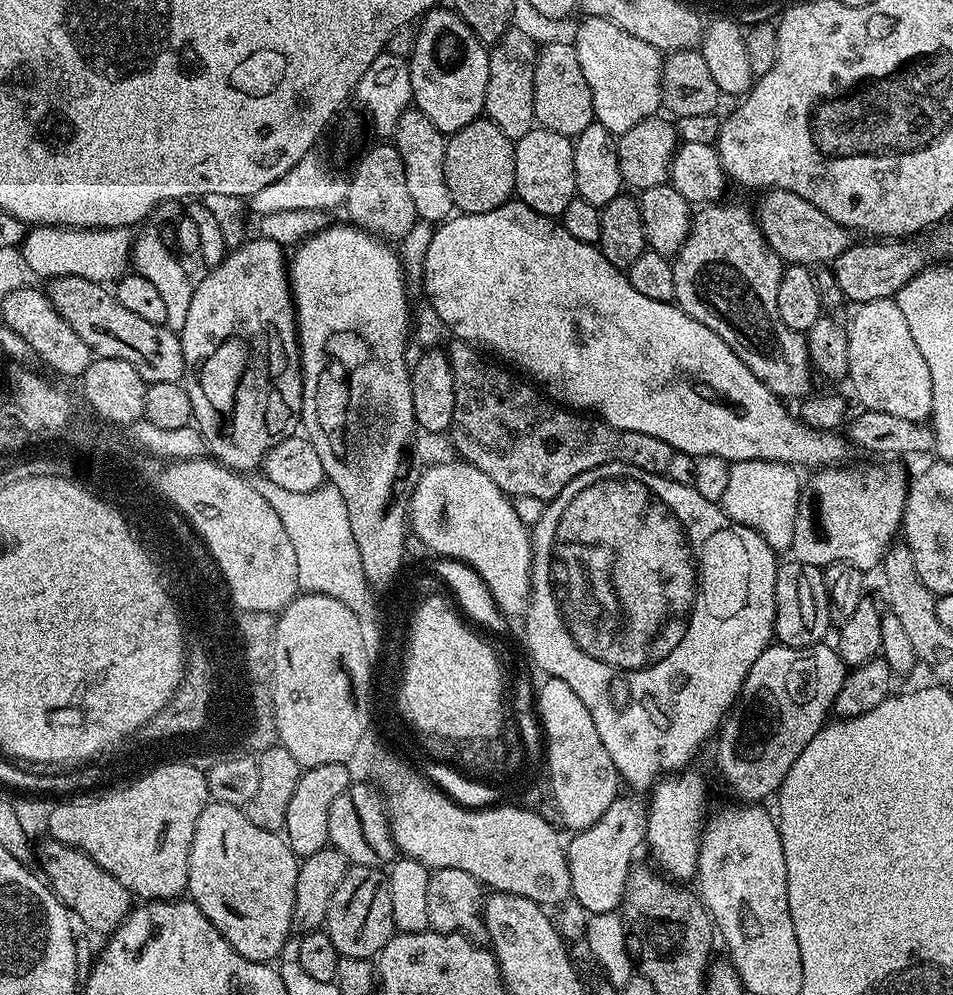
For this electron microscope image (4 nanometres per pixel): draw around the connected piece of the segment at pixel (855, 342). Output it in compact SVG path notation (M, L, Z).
M895 299L859 305L848 330L848 374L852 388L867 410L882 410L897 418L927 421L932 414L930 370L906 326L906 317Z

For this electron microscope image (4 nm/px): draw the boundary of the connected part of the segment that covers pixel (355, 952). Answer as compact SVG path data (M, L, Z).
M361 864L349 867L342 882L338 882L338 890L334 890L334 898L330 898L330 910L326 910L323 927L340 957L363 960L379 957L386 942L390 942L396 932L387 875L380 868Z

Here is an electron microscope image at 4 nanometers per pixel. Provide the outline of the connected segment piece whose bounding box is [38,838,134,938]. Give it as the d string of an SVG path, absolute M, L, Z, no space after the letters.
M51 838L45 839L45 844L38 848L38 860L44 867L42 871L43 879L51 888L54 895L63 902L72 916L82 918L86 926L98 930L106 938L120 929L120 923L128 916L134 907L134 897L132 893L114 878L94 858L87 856L82 850L66 846L62 842Z

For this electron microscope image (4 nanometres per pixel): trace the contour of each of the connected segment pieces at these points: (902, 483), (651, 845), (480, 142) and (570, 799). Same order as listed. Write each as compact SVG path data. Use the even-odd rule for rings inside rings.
M876 462L869 468L829 466L813 471L803 481L798 498L798 514L794 518L794 538L791 555L804 564L824 568L830 564L849 564L865 574L879 569L881 560L888 553L904 522L906 494L910 483L909 473L895 468L892 462Z
M696 772L669 774L651 789L652 801L647 801L648 835L646 848L652 851L655 867L676 882L691 881L696 875L704 812L704 780Z
M490 119L475 120L470 126L462 126L462 130L451 133L446 140L446 186L450 186L453 205L463 214L486 214L486 210L498 210L498 206L508 203L516 191L515 157L514 141L506 138Z
M551 678L543 682L545 684L538 688L534 704L538 709L546 756L548 752L546 779L552 786L560 811L560 824L572 828L573 833L584 832L594 826L594 822L598 822L598 818L602 818L610 804L621 795L620 772L614 762L610 762L610 754L606 754L606 746L602 746L602 738L598 738L594 718L590 718L590 710L586 710L582 698L578 698L566 682Z

